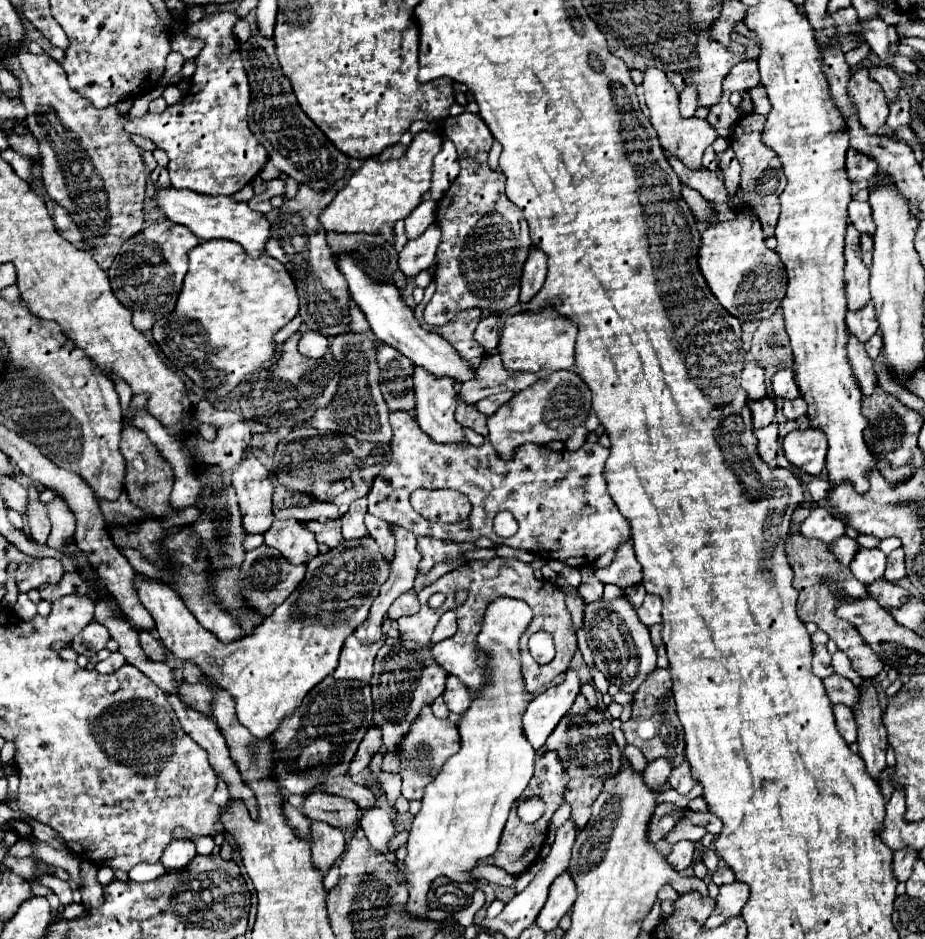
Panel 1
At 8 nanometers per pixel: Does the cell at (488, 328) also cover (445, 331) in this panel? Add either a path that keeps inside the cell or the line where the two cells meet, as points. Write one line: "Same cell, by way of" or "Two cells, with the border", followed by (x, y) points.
Two cells, with the border (485, 314), (474, 332), (474, 338), (478, 344), (483, 346), (486, 354)

